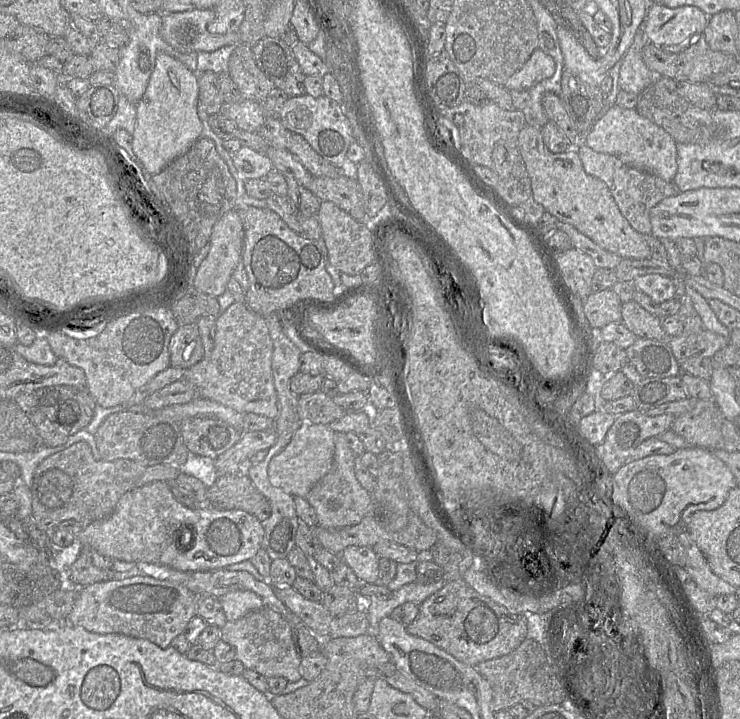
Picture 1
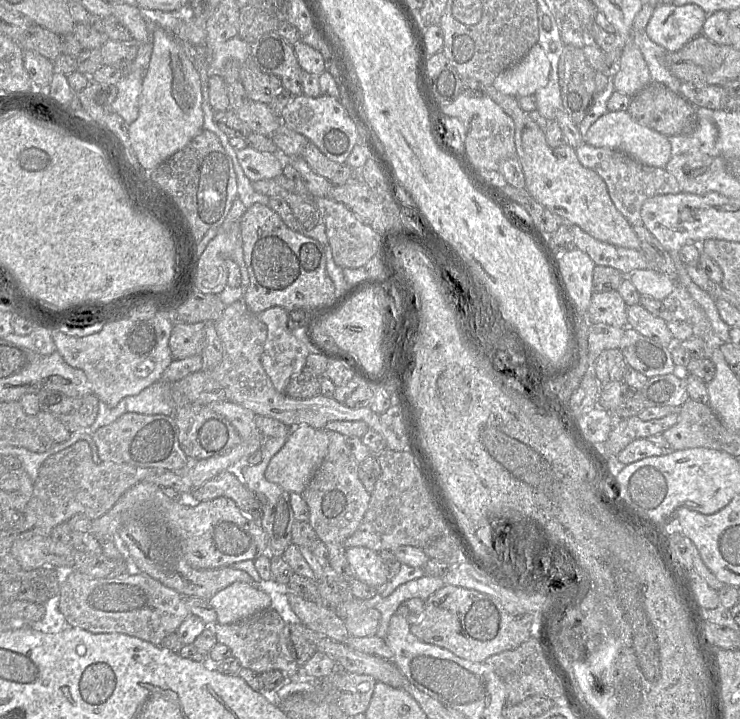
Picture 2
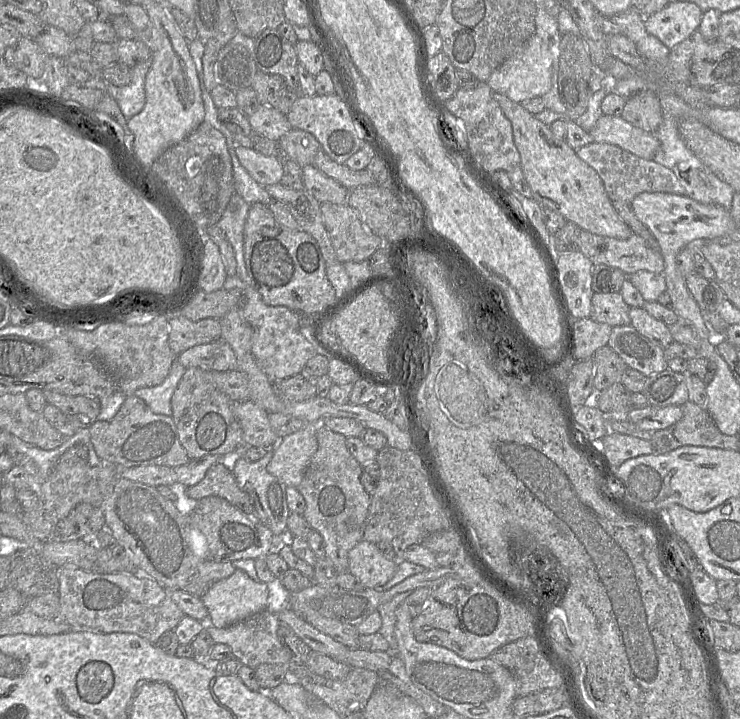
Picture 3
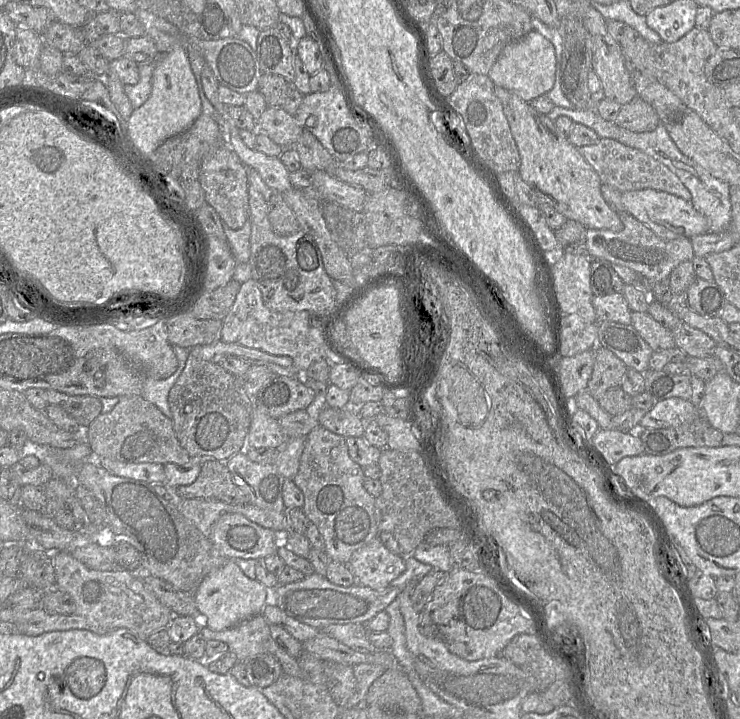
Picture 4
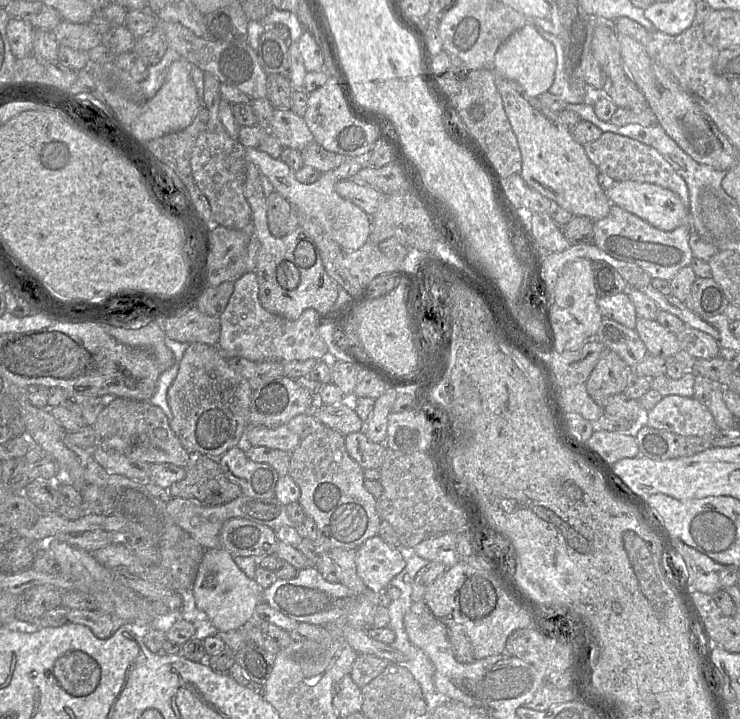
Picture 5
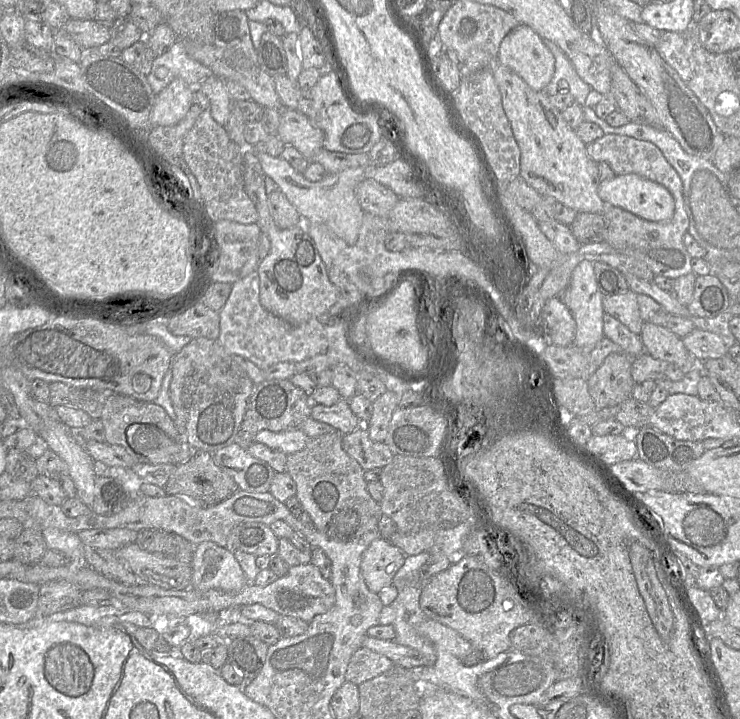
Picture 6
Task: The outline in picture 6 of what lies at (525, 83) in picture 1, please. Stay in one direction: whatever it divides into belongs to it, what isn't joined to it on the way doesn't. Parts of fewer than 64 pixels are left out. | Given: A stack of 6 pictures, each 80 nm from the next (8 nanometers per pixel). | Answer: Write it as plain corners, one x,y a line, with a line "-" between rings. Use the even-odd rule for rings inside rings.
519,24
503,38
497,60
534,91
544,91
554,73
553,54
542,38
524,24

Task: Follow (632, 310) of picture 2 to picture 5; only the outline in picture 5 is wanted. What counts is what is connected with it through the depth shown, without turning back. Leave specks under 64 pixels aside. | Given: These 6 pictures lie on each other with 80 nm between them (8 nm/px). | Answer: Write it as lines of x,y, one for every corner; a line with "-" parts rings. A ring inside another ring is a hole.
637,317
635,330
649,354
668,357
681,350
676,334
663,327
656,320

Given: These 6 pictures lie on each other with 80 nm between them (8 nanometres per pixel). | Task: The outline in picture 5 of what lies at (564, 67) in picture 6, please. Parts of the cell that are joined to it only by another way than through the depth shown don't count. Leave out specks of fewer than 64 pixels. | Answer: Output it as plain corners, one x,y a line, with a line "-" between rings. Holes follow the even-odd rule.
540,27
535,28
540,36
553,45
556,52
556,69
554,80
547,93
552,94
569,104
584,103
584,95
582,95
579,90
572,89
565,78
564,53
561,38
544,31

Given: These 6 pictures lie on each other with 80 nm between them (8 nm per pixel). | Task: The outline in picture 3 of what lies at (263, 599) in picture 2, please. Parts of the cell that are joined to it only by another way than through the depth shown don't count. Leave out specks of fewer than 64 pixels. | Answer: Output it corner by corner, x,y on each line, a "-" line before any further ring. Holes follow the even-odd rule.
240,569
226,579
215,582
201,597
208,610
208,625
216,628
228,627
267,609
269,592
267,584
252,580

